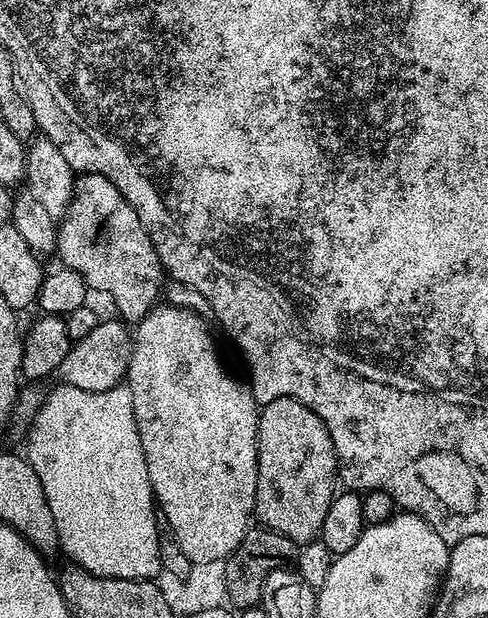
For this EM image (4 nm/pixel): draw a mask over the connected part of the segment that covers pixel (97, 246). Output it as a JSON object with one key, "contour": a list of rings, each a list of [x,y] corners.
{"contour":[[[81,174],[72,188],[72,203],[63,219],[59,220],[56,232],[55,254],[60,255],[59,262],[65,267],[74,269],[84,279],[93,292],[101,291],[112,298],[121,320],[135,325],[150,313],[152,308],[161,302],[166,272],[160,263],[158,253],[134,209],[122,197],[120,190],[106,177],[101,175]]]}

